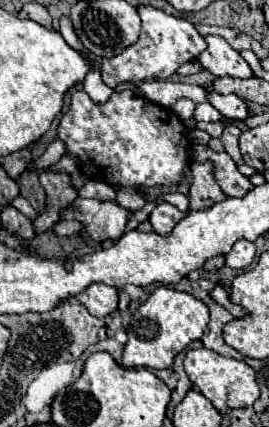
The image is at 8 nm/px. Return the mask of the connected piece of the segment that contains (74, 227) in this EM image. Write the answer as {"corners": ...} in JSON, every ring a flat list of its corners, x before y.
{"corners":[[61,221,55,225,55,233,59,233,59,235,73,235,77,231,83,231,81,221]]}

